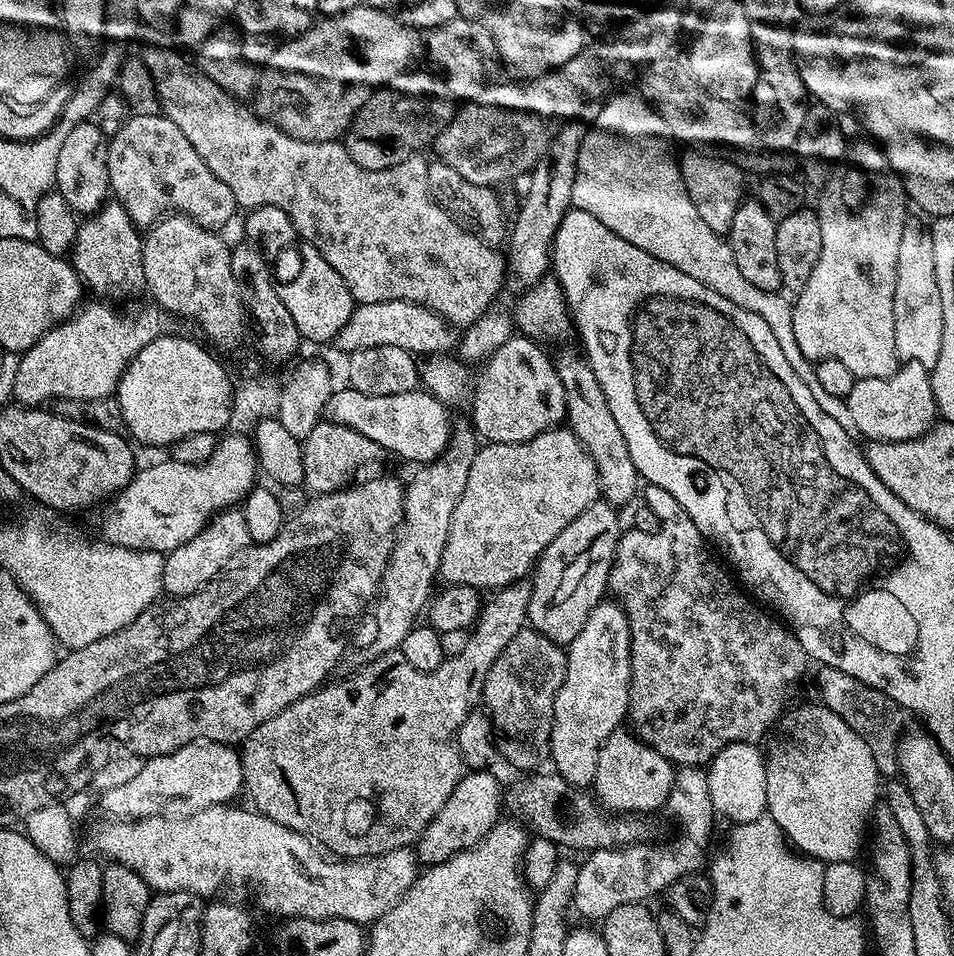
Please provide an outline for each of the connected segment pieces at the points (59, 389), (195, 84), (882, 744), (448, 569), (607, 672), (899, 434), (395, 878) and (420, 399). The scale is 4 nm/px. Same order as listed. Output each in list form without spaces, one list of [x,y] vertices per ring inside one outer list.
[[[85,303],[73,315],[71,320],[65,320],[56,328],[51,328],[40,341],[30,346],[28,351],[19,357],[16,364],[16,373],[12,376],[12,392],[16,395],[15,403],[20,406],[44,406],[59,398],[62,400],[93,400],[106,398],[115,393],[120,385],[122,374],[128,368],[128,361],[133,360],[137,354],[150,342],[159,336],[169,335],[168,328],[174,323],[173,317],[159,306],[144,308],[137,314],[136,320],[128,316],[119,316],[108,304]]]
[[[152,44],[149,48],[139,49],[138,55],[142,62],[146,62],[146,70],[150,70],[150,78],[154,78],[154,90],[158,90],[161,113],[166,118],[170,118],[170,122],[174,122],[174,126],[178,126],[178,130],[182,130],[182,135],[190,141],[190,146],[194,146],[194,150],[198,150],[198,158],[202,158],[202,162],[206,162],[206,166],[210,166],[210,174],[214,174],[214,178],[218,178],[222,182],[226,182],[226,186],[230,186],[230,194],[234,194],[237,205],[244,210],[262,206],[278,206],[278,210],[286,210],[286,214],[290,214],[290,222],[294,222],[297,237],[303,243],[314,246],[314,250],[318,250],[318,254],[322,254],[322,258],[326,258],[326,262],[330,262],[330,266],[334,266],[334,270],[338,270],[342,282],[346,282],[356,304],[409,300],[415,304],[426,306],[431,312],[437,312],[440,317],[453,326],[472,324],[487,308],[493,307],[495,300],[492,299],[499,294],[500,288],[502,292],[506,284],[505,257],[501,253],[499,256],[496,253],[499,251],[493,245],[484,243],[475,232],[461,224],[445,208],[436,204],[428,192],[429,161],[423,160],[425,158],[423,155],[417,154],[406,158],[406,162],[398,162],[398,166],[390,166],[386,170],[366,170],[352,161],[340,140],[310,142],[309,140],[299,140],[278,130],[278,126],[257,116],[249,105],[247,108],[244,105],[247,103],[241,102],[226,90],[222,90],[222,86],[218,86],[218,82],[205,76],[203,71],[198,70],[195,63],[187,64],[178,53]]]
[[[821,667],[820,671],[820,696],[819,699],[838,718],[846,722],[861,738],[870,746],[870,750],[876,759],[876,765],[881,777],[892,778],[897,775],[898,765],[896,763],[896,747],[902,735],[900,728],[900,716],[902,709],[894,703],[886,693],[874,686],[866,686],[858,678],[846,674],[837,668]]]
[[[567,426],[551,428],[526,442],[518,442],[517,444],[485,443],[483,446],[477,447],[476,457],[470,466],[470,478],[466,478],[466,490],[462,490],[462,498],[458,498],[458,506],[454,506],[454,518],[450,522],[446,550],[442,550],[439,579],[444,580],[445,585],[468,584],[471,588],[481,590],[487,590],[487,588],[499,590],[508,584],[523,581],[535,569],[536,562],[546,550],[546,546],[550,546],[550,542],[554,542],[554,538],[558,538],[558,534],[562,534],[562,530],[566,530],[566,526],[570,526],[570,522],[574,522],[574,518],[578,518],[578,514],[582,514],[582,510],[590,507],[595,500],[601,499],[601,496],[600,479],[598,478],[598,470],[594,466],[594,458],[584,448],[579,438],[572,433],[572,429]]]
[[[601,601],[587,616],[578,637],[567,645],[566,678],[554,702],[550,760],[557,775],[579,788],[595,783],[601,746],[621,727],[620,722],[625,721],[628,713],[632,635],[623,607],[614,603]]]
[[[918,362],[905,363],[890,378],[857,379],[846,399],[850,415],[854,417],[856,432],[868,436],[869,441],[918,440],[938,420],[932,377],[929,369],[923,368]]]
[[[211,804],[210,807],[202,809],[201,812],[195,812],[194,814],[190,814],[189,816],[147,816],[146,818],[142,818],[141,820],[113,819],[111,822],[104,822],[108,824],[102,825],[101,828],[97,830],[96,848],[98,851],[101,852],[101,854],[99,853],[99,855],[103,857],[105,861],[115,862],[121,864],[122,866],[126,866],[130,870],[134,870],[134,874],[138,874],[140,877],[142,877],[142,879],[144,879],[144,881],[148,883],[148,886],[152,889],[153,893],[159,894],[161,892],[189,892],[190,894],[194,894],[195,896],[201,898],[212,898],[208,896],[214,895],[215,892],[218,891],[224,883],[249,884],[249,886],[252,887],[254,891],[256,891],[256,896],[258,899],[260,899],[261,906],[264,908],[269,908],[269,910],[272,912],[277,912],[277,914],[280,915],[280,918],[299,918],[301,920],[349,920],[350,922],[354,922],[355,924],[361,926],[368,926],[375,922],[378,918],[382,918],[382,914],[386,914],[386,910],[390,910],[392,907],[394,907],[394,905],[397,904],[398,901],[404,897],[404,895],[406,894],[406,890],[410,890],[410,886],[413,882],[416,881],[416,877],[418,875],[418,857],[411,847],[399,848],[398,850],[394,850],[393,852],[387,852],[386,854],[378,854],[377,856],[369,856],[367,860],[345,860],[343,858],[333,858],[331,855],[325,854],[323,851],[321,851],[316,841],[312,840],[310,837],[298,834],[294,830],[290,830],[286,826],[282,826],[281,824],[279,824],[278,822],[274,822],[270,818],[266,818],[265,816],[263,816],[263,814],[255,810],[249,810],[249,812],[247,812],[247,810],[244,808],[232,807],[236,806],[229,806],[228,804]]]
[[[337,387],[326,402],[323,415],[327,419],[362,434],[369,444],[376,444],[385,453],[393,452],[409,460],[412,466],[431,464],[444,453],[454,427],[445,401],[423,390],[406,394],[362,394],[362,390],[343,387]]]

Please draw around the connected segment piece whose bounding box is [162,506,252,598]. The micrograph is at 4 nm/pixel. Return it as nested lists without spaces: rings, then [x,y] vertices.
[[[233,506],[216,513],[209,520],[207,528],[194,534],[190,542],[182,542],[182,546],[165,555],[162,570],[164,592],[172,598],[194,594],[203,584],[224,571],[251,544],[250,530],[246,526],[244,513],[239,507]]]

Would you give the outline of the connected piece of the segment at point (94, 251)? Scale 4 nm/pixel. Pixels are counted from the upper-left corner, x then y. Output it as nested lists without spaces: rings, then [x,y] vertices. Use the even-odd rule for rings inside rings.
[[[112,198],[81,223],[76,235],[76,245],[70,253],[70,263],[81,277],[101,276],[110,287],[116,288],[118,295],[136,296],[148,286],[142,262],[143,253],[141,229],[137,228],[130,214],[126,214],[126,206]]]

